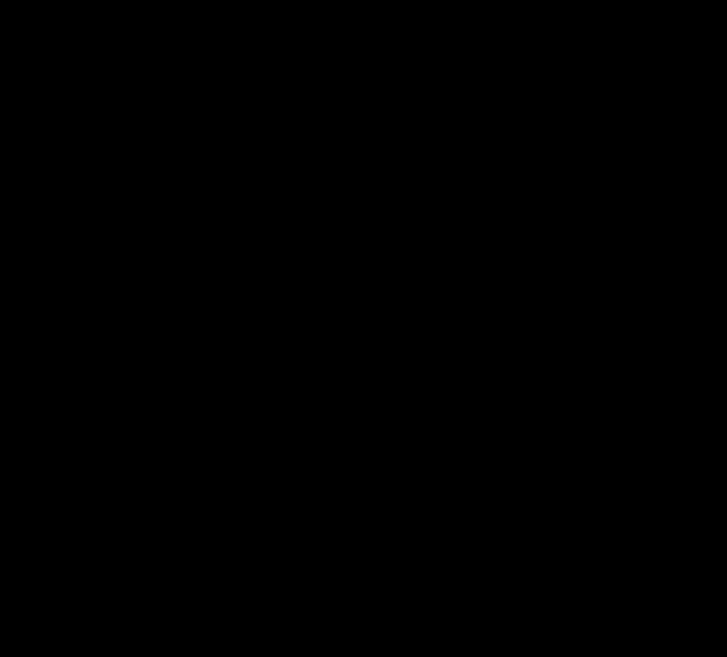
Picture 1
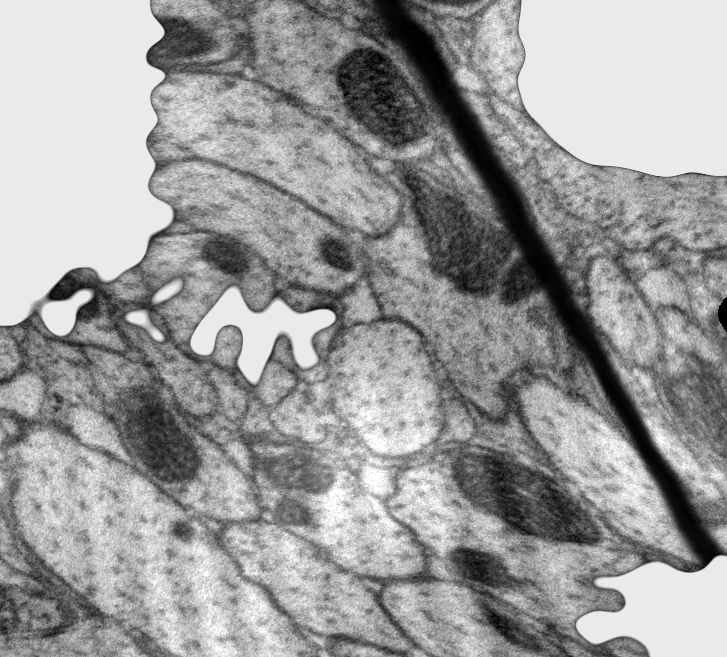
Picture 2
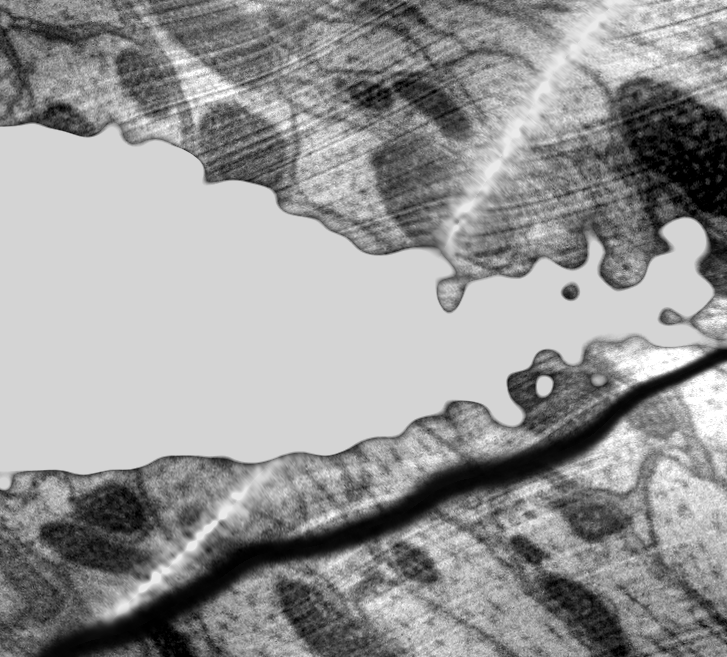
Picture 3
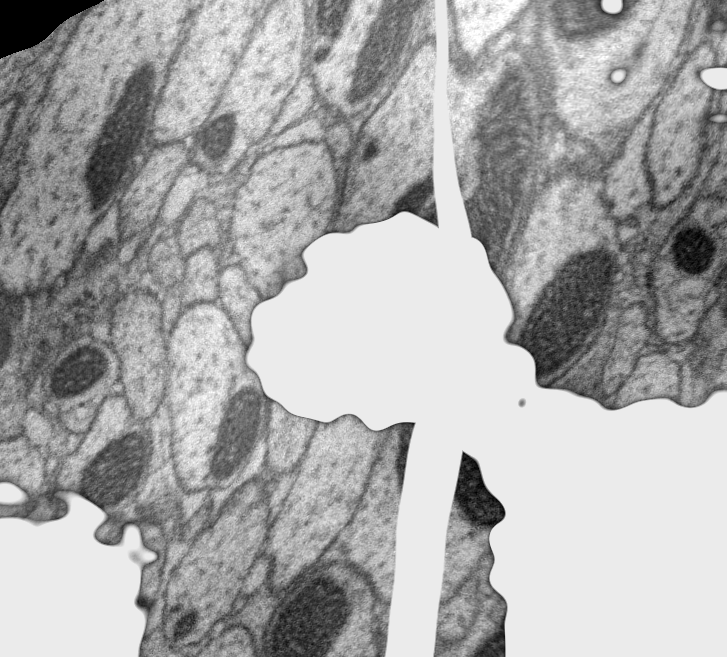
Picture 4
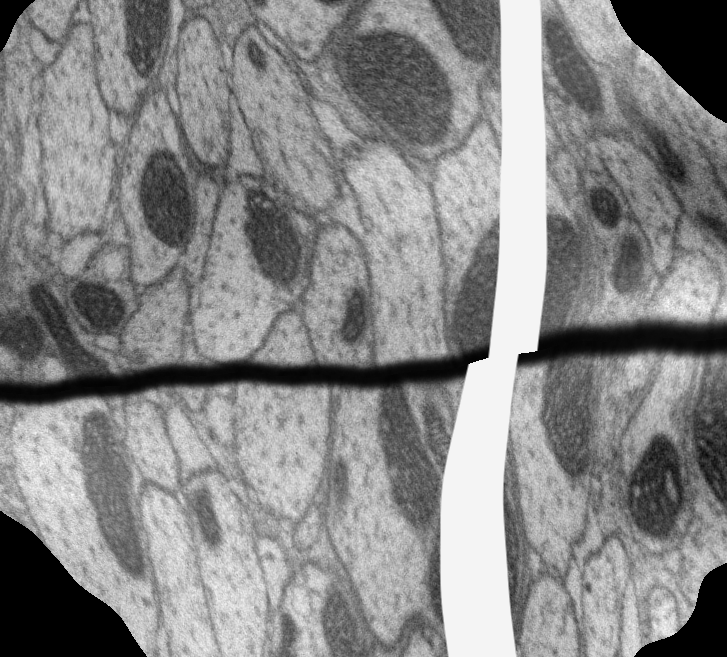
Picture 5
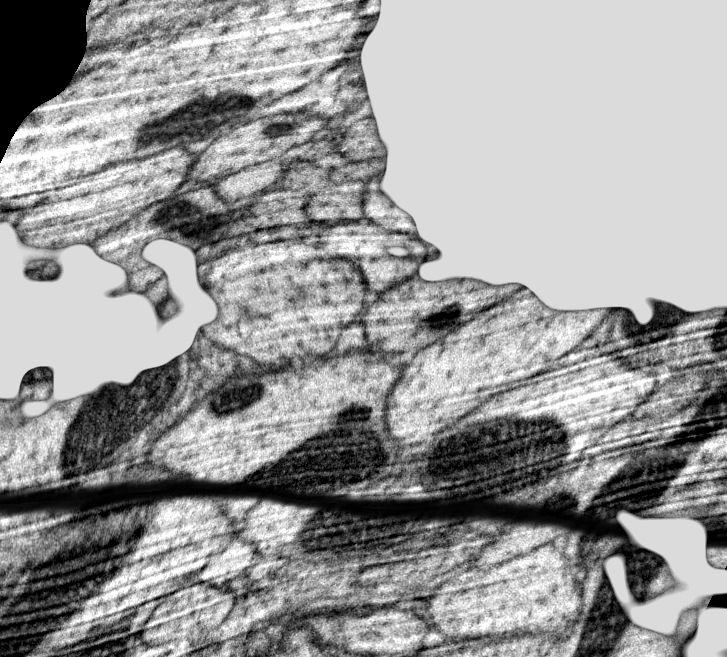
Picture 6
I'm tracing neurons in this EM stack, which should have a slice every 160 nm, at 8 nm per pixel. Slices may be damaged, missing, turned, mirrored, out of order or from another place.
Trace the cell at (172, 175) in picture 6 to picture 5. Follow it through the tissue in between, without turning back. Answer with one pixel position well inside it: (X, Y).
(184, 618)

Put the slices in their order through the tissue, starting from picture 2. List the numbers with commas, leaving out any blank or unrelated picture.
2, 6, 4, 5, 3

